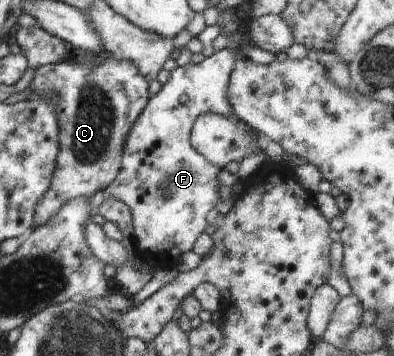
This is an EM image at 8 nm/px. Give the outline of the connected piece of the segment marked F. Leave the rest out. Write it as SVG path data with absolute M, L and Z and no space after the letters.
M248 40L242 41L239 47L239 50L226 47L206 57L201 63L189 63L170 71L167 83L162 85L154 97L149 98L131 128L122 153L121 169L113 183L104 189L105 199L123 201L129 207L134 227L135 257L154 270L164 267L176 268L181 263L181 255L192 250L193 243L209 226L205 219L207 213L221 200L218 191L221 184L217 181L217 173L221 169L212 165L191 145L190 133L194 121L207 112L215 112L228 118L235 116L228 100L228 87L234 63L238 62L239 58L249 58L260 64L271 63L276 58L276 54L263 51Z

